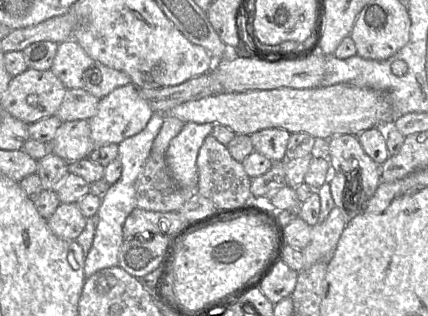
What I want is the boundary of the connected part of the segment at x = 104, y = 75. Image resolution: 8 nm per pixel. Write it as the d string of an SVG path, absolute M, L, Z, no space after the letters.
M96 61L83 73L83 89L98 99L107 96L116 88L130 83L131 79L125 72Z

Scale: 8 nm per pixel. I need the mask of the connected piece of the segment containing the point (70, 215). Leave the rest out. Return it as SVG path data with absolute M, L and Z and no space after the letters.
M60 203L47 219L47 225L55 236L75 240L85 228L86 220L77 203Z

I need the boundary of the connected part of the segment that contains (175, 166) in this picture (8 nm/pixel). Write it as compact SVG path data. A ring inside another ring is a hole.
M185 122L166 150L165 160L170 174L185 193L196 192L198 152L213 127L212 123Z

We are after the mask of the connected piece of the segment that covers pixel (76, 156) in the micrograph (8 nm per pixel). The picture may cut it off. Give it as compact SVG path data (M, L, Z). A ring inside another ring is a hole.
M85 119L62 122L49 144L52 153L67 162L86 158L95 148L88 120Z

